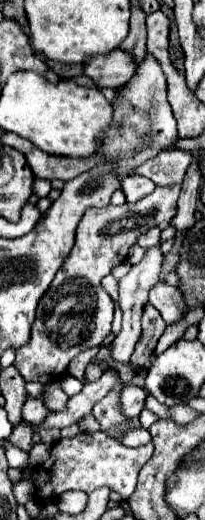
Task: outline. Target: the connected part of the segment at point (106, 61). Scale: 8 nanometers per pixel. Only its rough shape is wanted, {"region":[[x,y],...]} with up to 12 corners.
{"region":[[115,48],[87,60],[83,74],[117,90],[133,78],[135,60]]}

